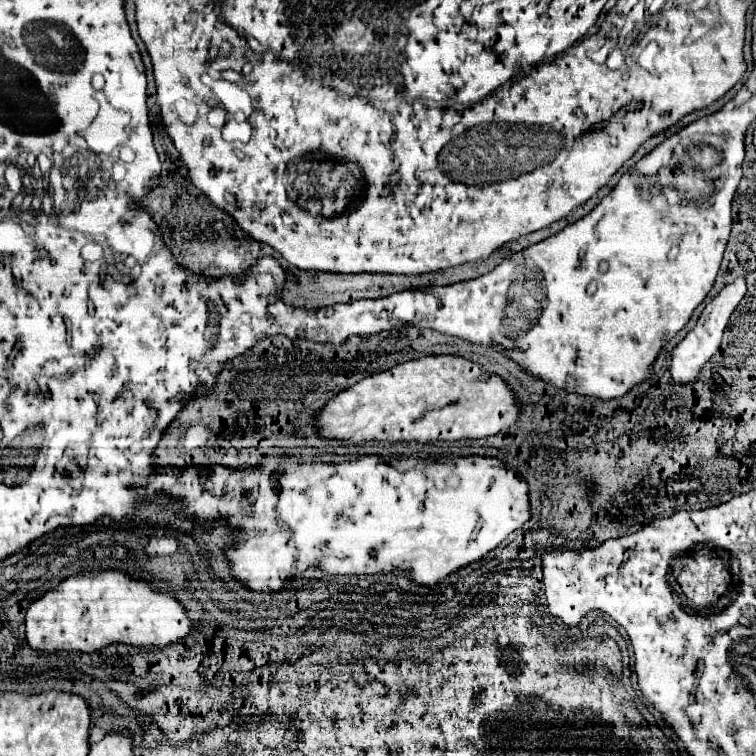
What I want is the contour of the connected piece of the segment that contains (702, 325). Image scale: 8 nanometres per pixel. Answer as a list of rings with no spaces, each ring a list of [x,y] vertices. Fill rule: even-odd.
[[[740,276],[740,278],[736,278],[734,282],[726,284],[726,286],[720,290],[720,294],[718,294],[716,298],[712,298],[712,300],[706,304],[706,308],[702,310],[702,314],[700,314],[696,326],[694,326],[694,328],[686,334],[686,338],[672,350],[670,374],[672,374],[674,382],[684,384],[684,382],[692,382],[692,380],[698,378],[700,368],[702,368],[702,366],[712,358],[712,354],[718,350],[720,340],[722,340],[722,332],[724,332],[724,328],[726,328],[726,324],[728,324],[728,320],[730,320],[730,314],[732,314],[732,310],[740,304],[740,300],[744,298],[744,292],[746,292],[746,280]]]

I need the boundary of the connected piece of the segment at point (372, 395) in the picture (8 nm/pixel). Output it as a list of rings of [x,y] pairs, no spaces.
[[[424,356],[364,378],[328,402],[316,420],[324,438],[354,440],[462,440],[486,438],[518,422],[520,402],[510,386],[462,356]]]

